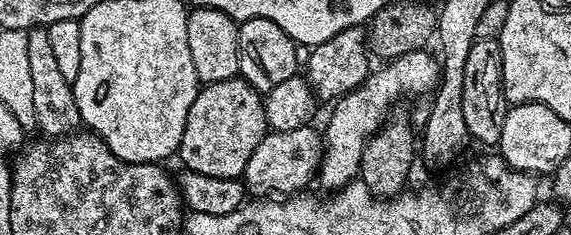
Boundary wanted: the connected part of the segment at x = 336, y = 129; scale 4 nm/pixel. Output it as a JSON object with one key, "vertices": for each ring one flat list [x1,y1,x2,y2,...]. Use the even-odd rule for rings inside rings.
{"vertices":[[429,49,408,52,399,58,391,58,385,64,375,69,364,81,354,90,349,90,343,98,337,99,333,103,334,111,330,114,330,119,326,122,324,129,324,149,322,152,322,163,318,165,316,182,323,186,323,191,333,192,342,189,349,182,355,181,359,177,362,169,362,153,366,147,367,141,379,133,382,123,387,121,386,112,393,108,394,104,400,98,407,100,416,99,422,95,429,94,438,86,440,81,440,62,430,55]]}

